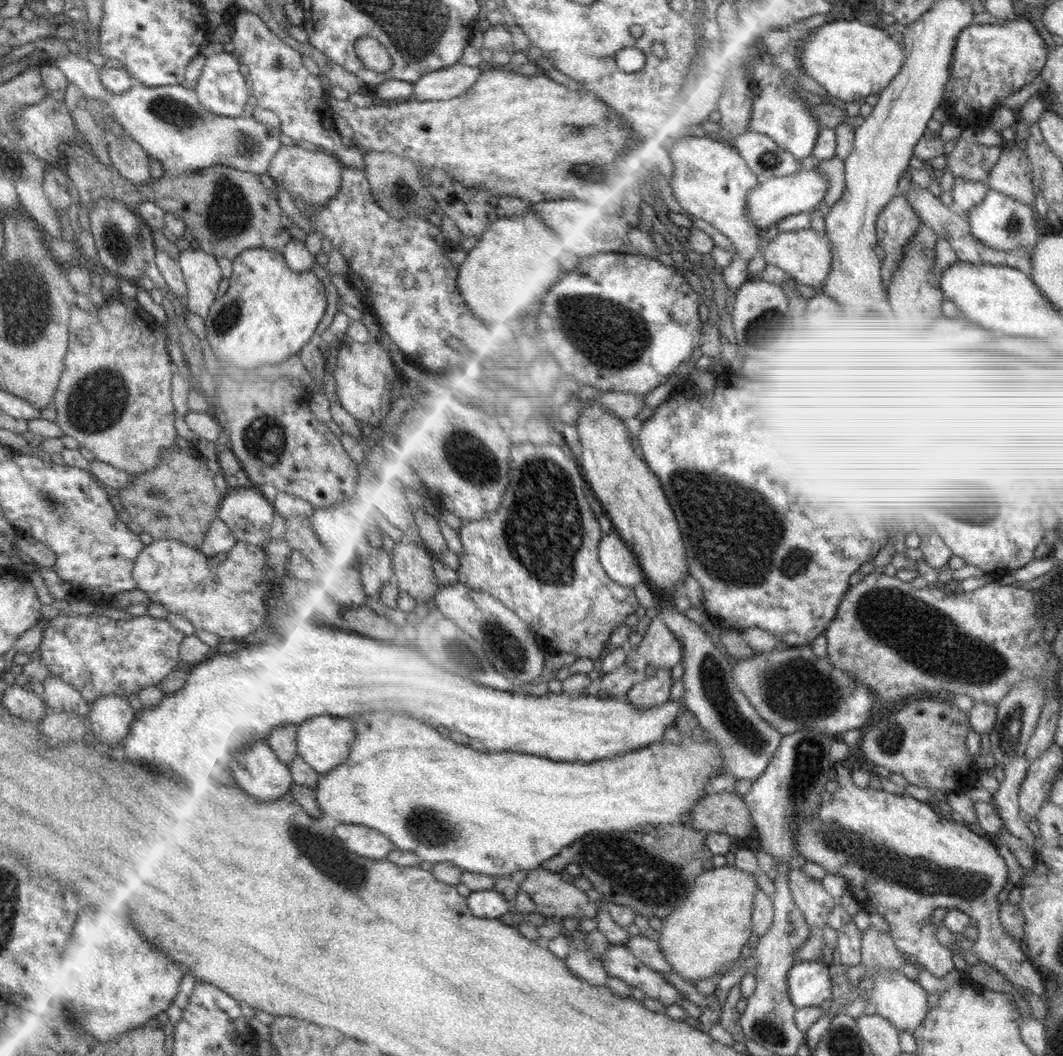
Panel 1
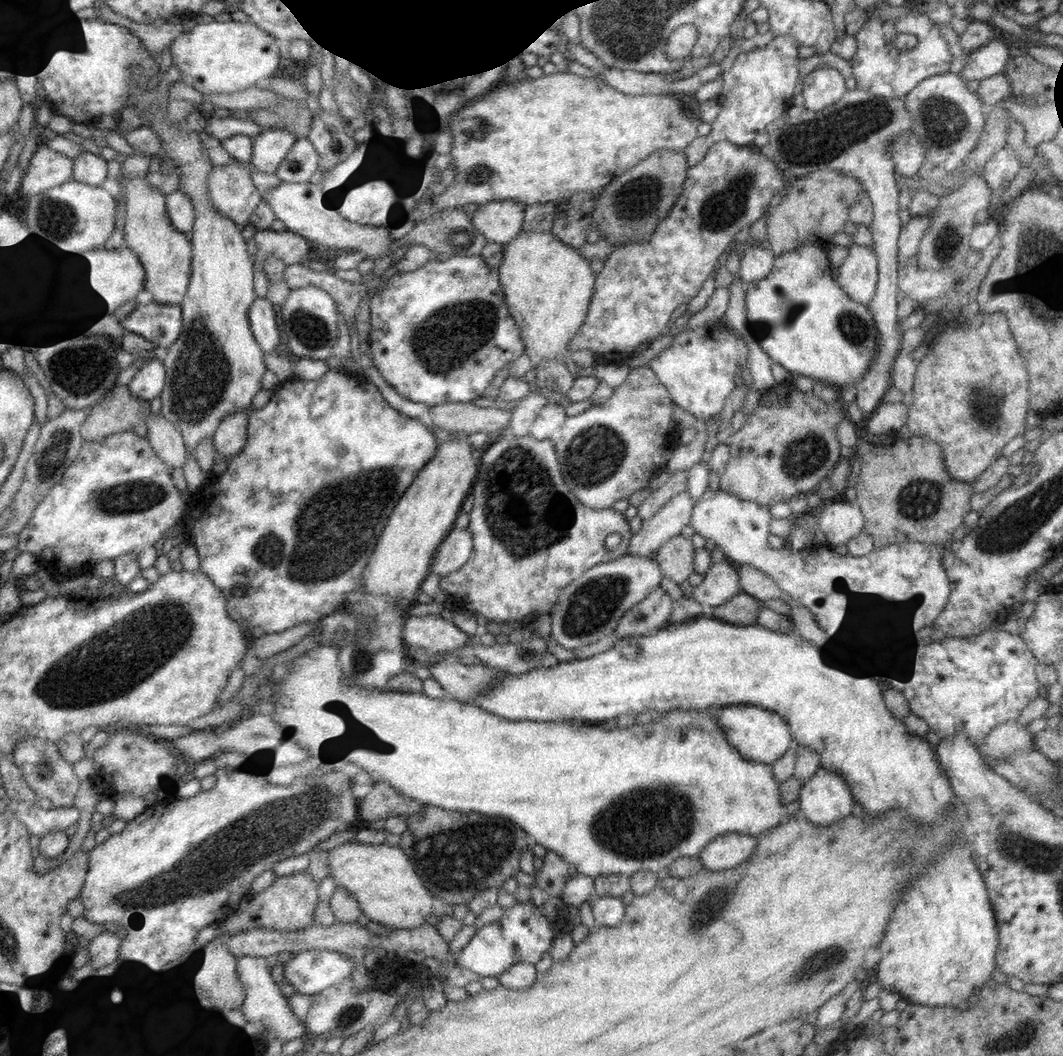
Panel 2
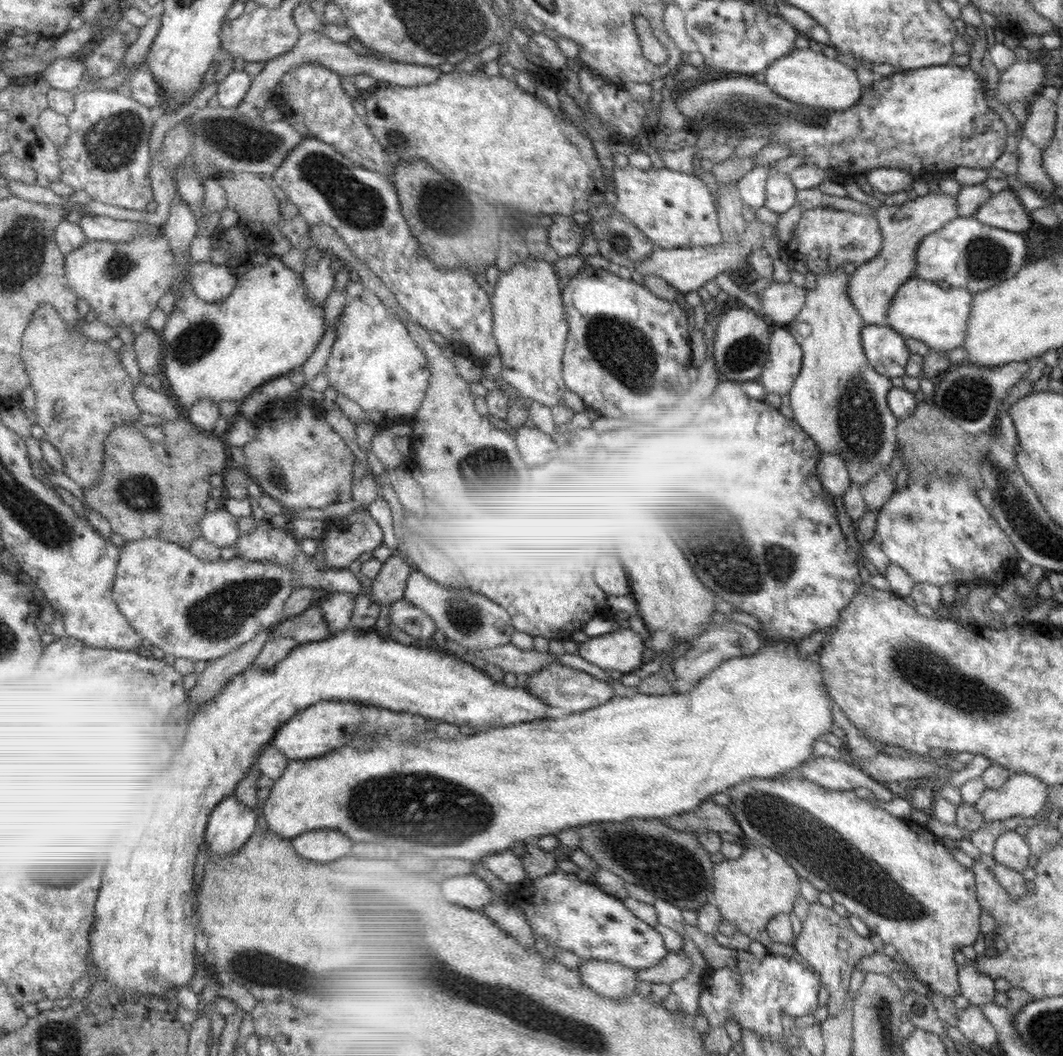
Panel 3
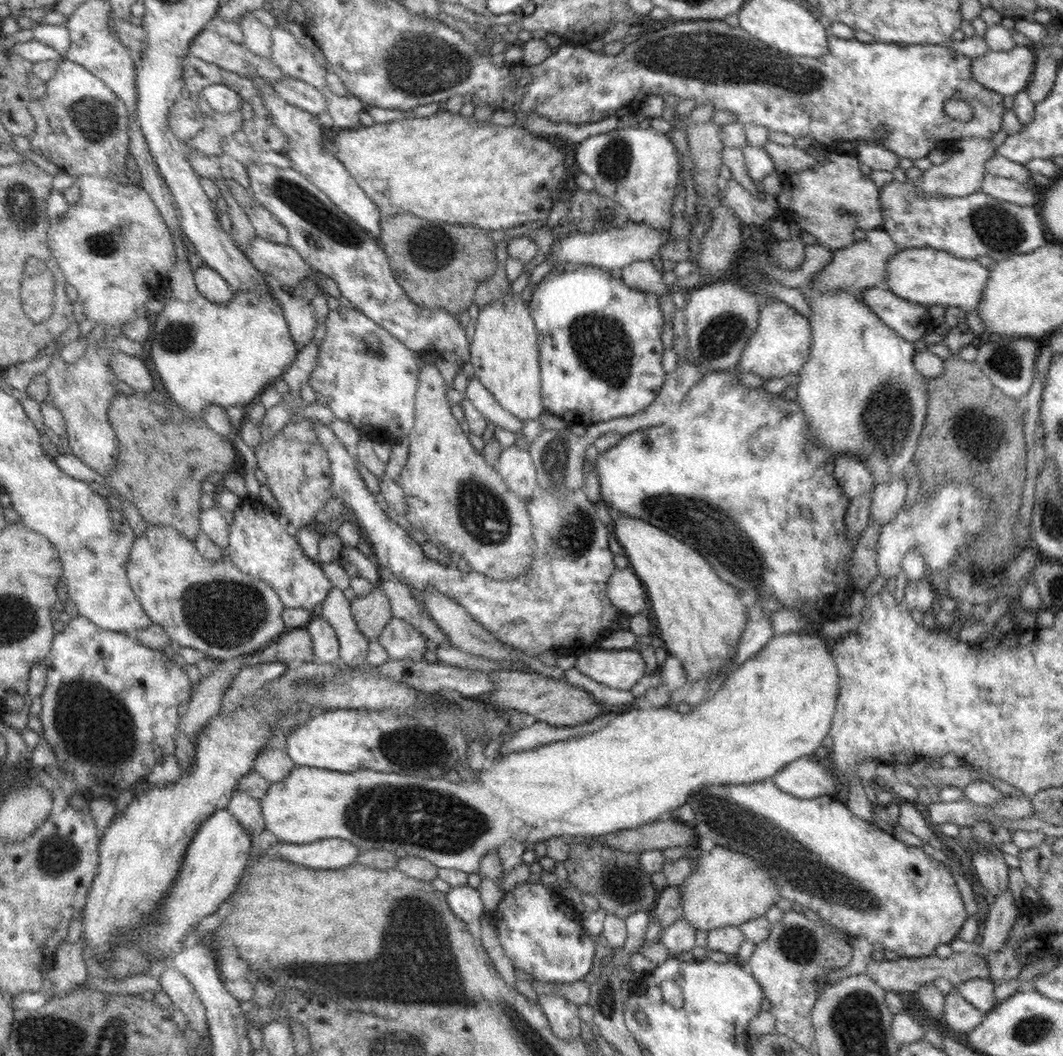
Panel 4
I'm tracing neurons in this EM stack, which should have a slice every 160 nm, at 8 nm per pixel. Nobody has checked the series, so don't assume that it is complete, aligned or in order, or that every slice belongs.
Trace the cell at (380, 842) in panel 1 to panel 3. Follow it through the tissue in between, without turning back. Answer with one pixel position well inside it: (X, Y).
(327, 846)

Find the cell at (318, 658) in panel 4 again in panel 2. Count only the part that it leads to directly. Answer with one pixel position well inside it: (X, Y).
(720, 585)

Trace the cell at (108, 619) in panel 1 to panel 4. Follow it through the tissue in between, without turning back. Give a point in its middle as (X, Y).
(112, 711)

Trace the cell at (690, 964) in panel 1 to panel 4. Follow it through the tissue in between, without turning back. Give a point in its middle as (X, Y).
(728, 888)

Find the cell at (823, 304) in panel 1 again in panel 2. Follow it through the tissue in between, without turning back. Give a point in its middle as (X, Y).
(263, 317)

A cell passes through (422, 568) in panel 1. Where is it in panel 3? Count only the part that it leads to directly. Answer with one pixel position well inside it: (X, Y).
(387, 587)

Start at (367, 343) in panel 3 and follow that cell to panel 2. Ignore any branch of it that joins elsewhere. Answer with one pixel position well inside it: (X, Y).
(698, 371)

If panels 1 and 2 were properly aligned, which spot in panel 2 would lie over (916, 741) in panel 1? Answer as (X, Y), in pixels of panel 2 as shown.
(141, 756)

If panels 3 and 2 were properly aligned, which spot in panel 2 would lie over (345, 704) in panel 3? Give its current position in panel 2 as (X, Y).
(714, 700)

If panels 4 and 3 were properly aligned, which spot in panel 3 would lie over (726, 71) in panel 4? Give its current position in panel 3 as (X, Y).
(746, 122)

